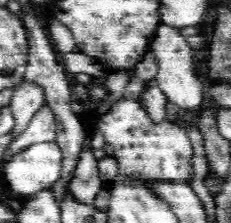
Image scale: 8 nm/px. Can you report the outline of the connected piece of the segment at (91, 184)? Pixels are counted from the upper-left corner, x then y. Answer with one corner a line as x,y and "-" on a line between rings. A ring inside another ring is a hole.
88,147
80,155
73,177
68,190
70,197
80,204
92,205
98,192
104,187
100,180
97,158
92,155

